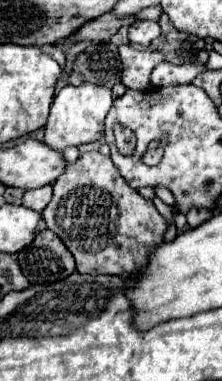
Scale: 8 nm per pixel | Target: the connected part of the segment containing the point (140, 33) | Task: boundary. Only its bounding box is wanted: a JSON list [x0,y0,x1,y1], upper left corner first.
[129,21,161,47]

